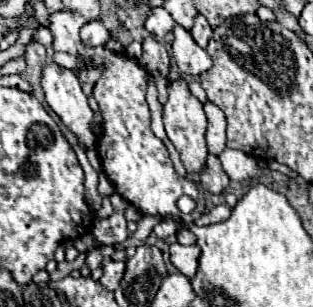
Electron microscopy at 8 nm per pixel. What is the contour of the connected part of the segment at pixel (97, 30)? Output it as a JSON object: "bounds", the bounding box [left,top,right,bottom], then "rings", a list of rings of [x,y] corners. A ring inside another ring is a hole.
{"bounds":[81,21,109,47],"rings":[[[91,21],[91,23],[83,25],[83,29],[81,29],[81,41],[87,47],[105,45],[109,41],[109,31],[103,27],[101,21]]]}

